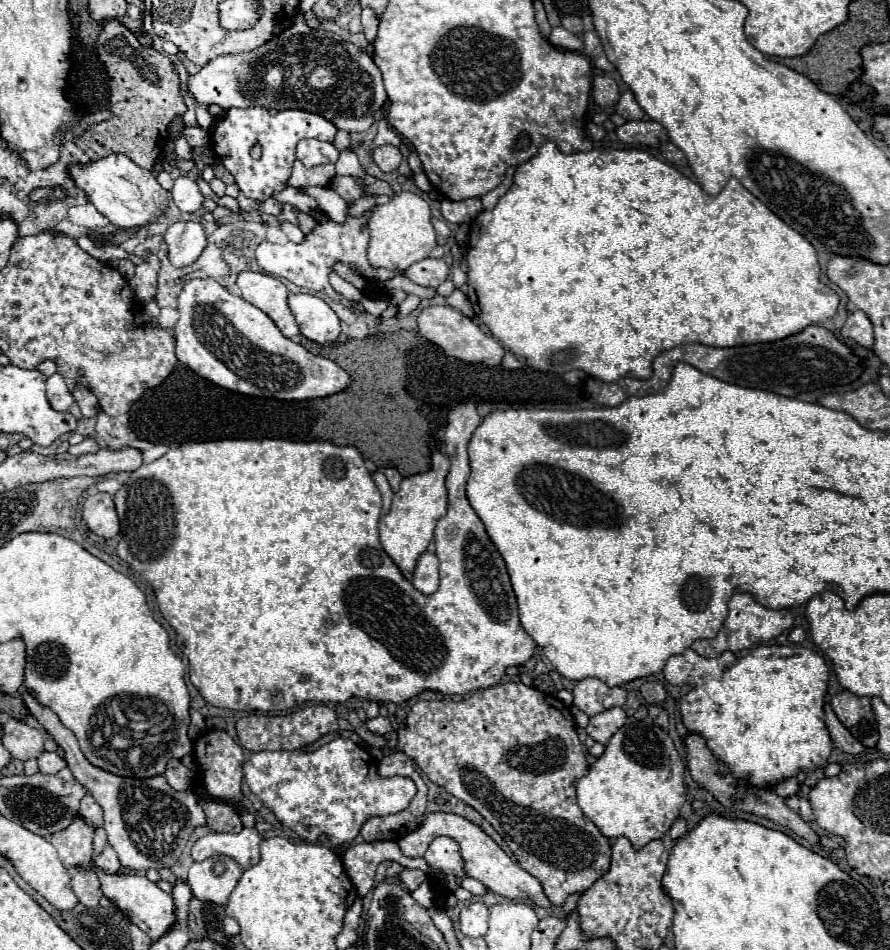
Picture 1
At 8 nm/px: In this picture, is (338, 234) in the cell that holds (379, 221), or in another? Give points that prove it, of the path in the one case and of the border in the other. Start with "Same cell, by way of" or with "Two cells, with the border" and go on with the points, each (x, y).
Two cells, with the border (370, 212), (370, 217), (368, 223), (366, 224), (366, 230), (368, 230), (370, 235), (367, 249), (367, 259), (371, 266)

